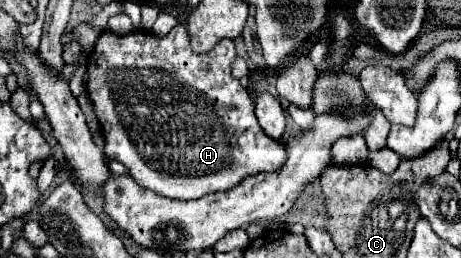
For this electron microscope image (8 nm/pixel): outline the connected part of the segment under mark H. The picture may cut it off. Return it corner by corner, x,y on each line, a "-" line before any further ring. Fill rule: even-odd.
176,25
164,37
156,37
150,31
132,31
128,35
116,35
112,31
102,31
98,41
96,41
96,45
94,45
94,49
92,49
92,53
88,55
88,85
86,85
86,89
88,89
88,97
92,99
96,117
100,121
100,125
102,125
102,135
104,135
104,141
106,141
104,155
108,159
124,163
128,167
132,179
140,187
146,187
146,189
150,189
150,191
154,191
158,195
172,197
172,199
198,199
198,197
208,195
208,193
232,189
234,185
238,185
248,175
256,175
256,173
262,173
262,171
278,171
286,161
286,149
284,149
284,145
280,145
280,141
270,139
262,131
262,127
258,127
258,119
254,115
254,99
252,99
252,95
230,73
230,63
234,61
234,57
236,57
234,41
230,41
230,39
222,39
210,53
196,55
192,51
192,47
190,47
188,29
184,25

